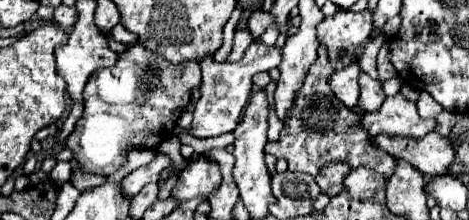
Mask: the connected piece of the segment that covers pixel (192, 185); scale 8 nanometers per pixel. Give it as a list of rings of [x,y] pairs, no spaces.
[[[198,155],[196,161],[188,161],[184,171],[178,177],[178,183],[172,191],[172,197],[186,201],[190,197],[208,197],[220,181],[220,167],[206,155]]]

